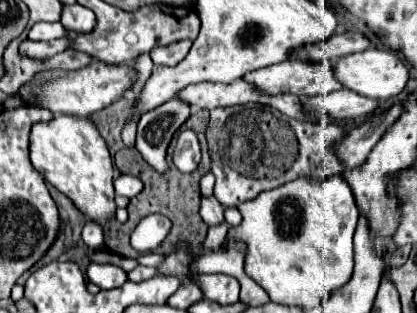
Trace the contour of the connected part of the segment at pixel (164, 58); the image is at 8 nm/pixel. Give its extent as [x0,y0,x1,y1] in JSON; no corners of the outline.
[150,41,192,65]

